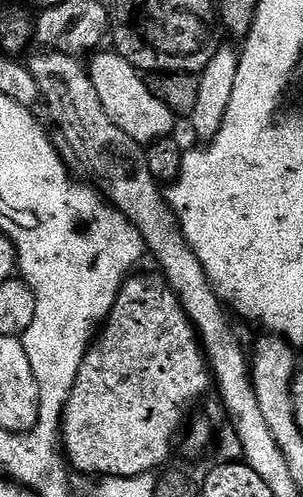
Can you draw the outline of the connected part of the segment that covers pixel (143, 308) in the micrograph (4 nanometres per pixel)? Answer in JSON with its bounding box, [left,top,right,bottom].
[62,274,214,477]

